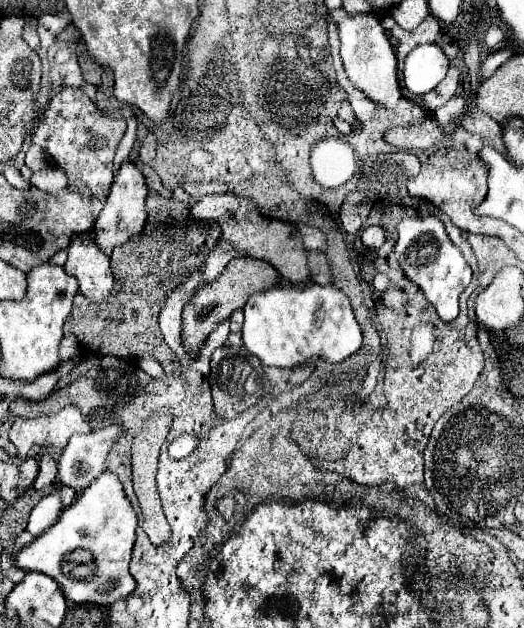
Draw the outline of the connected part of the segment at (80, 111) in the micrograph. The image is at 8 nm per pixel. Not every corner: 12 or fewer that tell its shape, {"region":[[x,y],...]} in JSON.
{"region":[[63,88],[31,136],[91,198],[95,222],[127,124]]}

